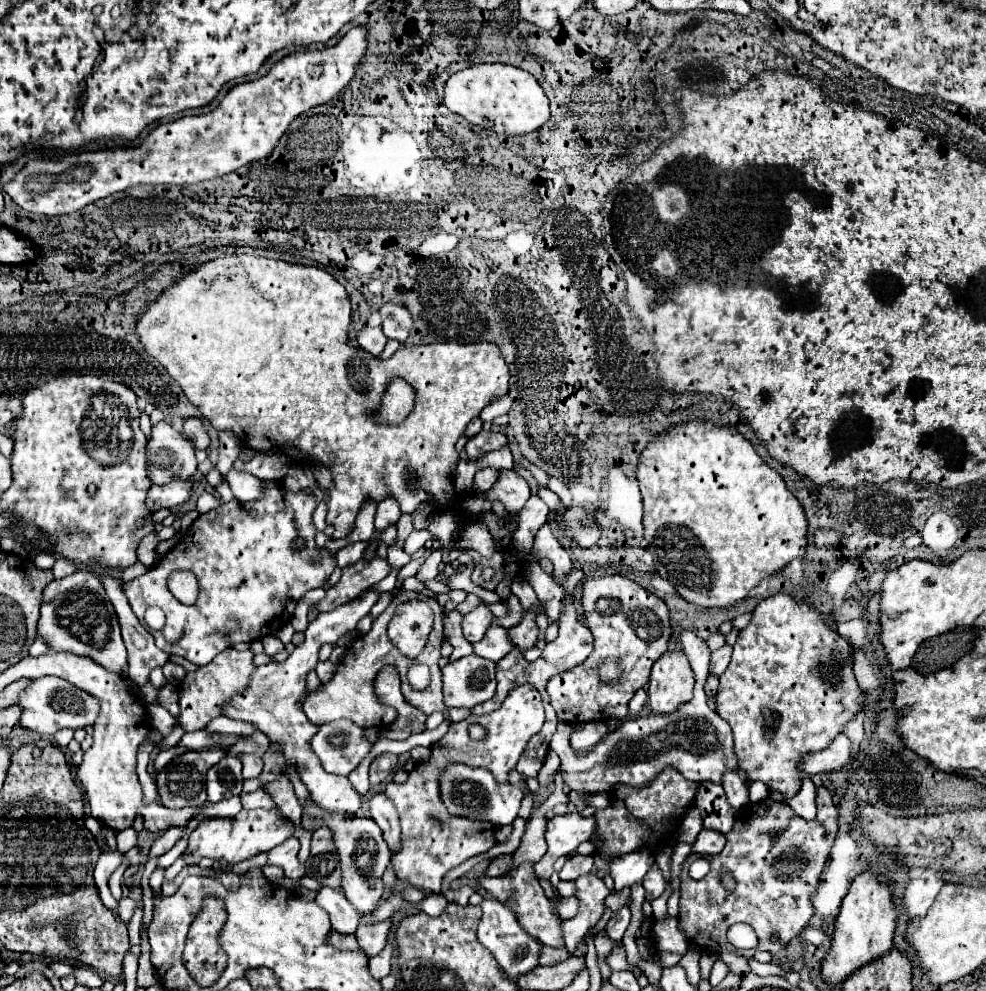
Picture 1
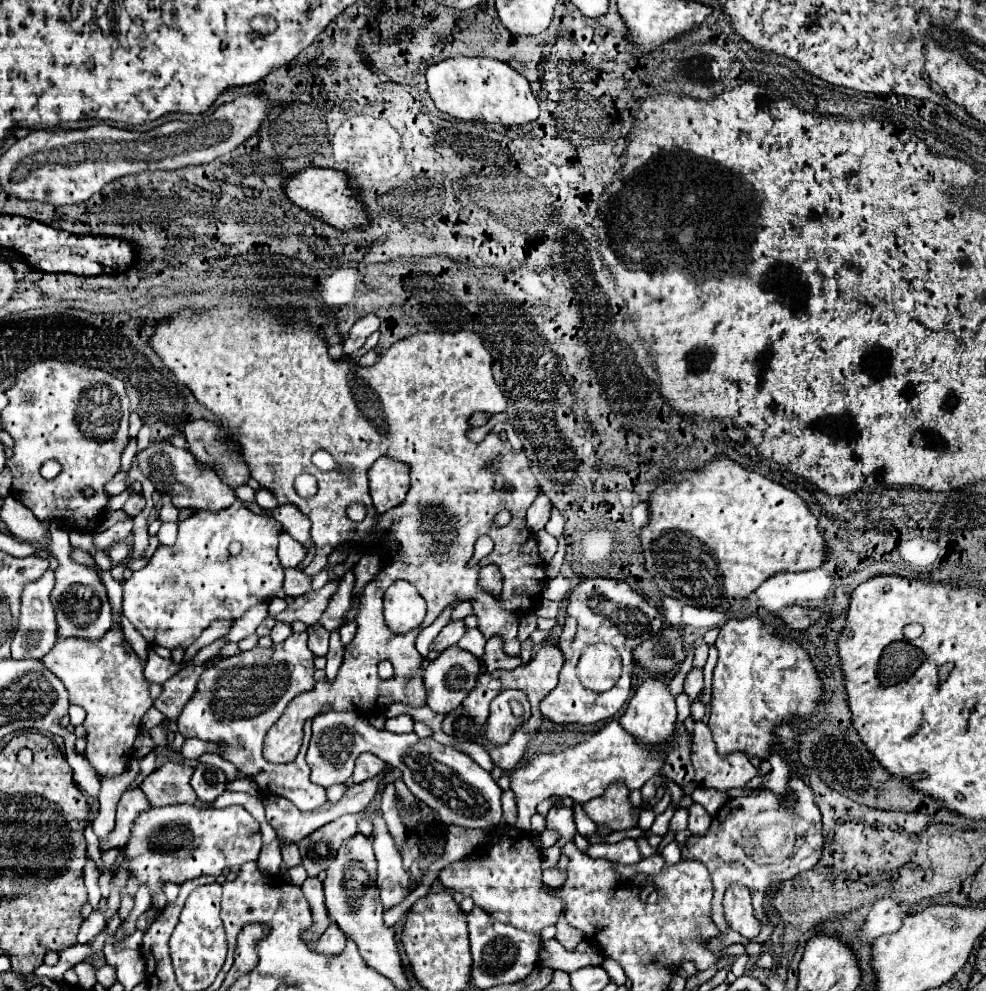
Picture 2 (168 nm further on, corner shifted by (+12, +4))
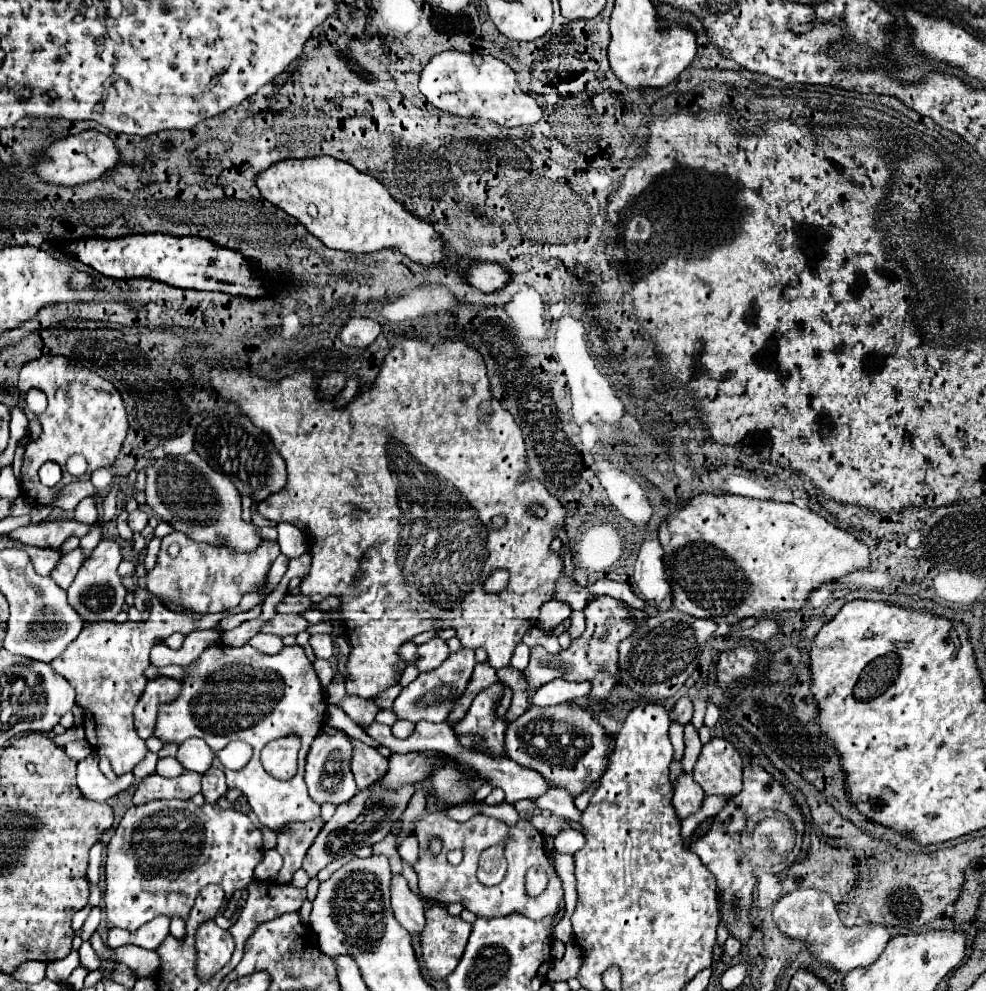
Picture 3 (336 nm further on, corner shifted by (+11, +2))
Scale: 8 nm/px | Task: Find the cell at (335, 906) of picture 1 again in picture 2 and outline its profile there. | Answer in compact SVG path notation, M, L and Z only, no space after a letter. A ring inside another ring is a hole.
M330 924L328 930L322 934L322 938L312 944L312 950L324 956L338 956L340 952L344 952L344 948L346 948L346 938L340 932L340 928L336 928L336 924Z

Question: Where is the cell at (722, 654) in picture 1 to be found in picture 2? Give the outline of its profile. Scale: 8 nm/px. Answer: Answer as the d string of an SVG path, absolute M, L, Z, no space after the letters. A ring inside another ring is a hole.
M690 670L690 672L686 674L684 692L688 694L688 700L690 700L690 702L694 702L694 700L700 696L700 692L702 692L702 682L704 682L702 670Z

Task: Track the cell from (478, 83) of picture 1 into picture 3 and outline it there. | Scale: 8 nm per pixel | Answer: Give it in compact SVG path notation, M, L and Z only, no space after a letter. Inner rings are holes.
M457 50L441 52L423 68L419 90L439 110L461 118L485 118L507 128L535 124L543 116L535 98L521 90L517 74L493 56Z

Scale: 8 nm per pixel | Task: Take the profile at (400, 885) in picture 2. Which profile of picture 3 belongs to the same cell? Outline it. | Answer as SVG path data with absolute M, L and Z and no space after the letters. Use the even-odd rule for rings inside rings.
M393 874L389 888L391 888L391 908L393 908L395 920L411 934L419 934L425 924L425 918L423 918L425 908L419 894L415 894L409 888L403 874Z

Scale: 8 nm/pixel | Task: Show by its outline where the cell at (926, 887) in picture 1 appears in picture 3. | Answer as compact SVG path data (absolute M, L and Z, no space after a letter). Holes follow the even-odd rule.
M813 888L789 892L783 898L779 898L777 904L773 906L773 920L779 926L779 930L785 932L787 936L809 942L811 952L823 964L833 966L841 974L847 974L849 970L853 970L857 966L873 964L891 938L887 926L867 924L867 926L847 928L847 926L839 924L835 904L831 900L825 900L825 898L829 898L825 892L819 892Z

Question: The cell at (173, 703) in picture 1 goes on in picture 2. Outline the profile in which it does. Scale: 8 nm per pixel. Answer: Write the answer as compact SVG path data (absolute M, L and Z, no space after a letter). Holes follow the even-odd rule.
M152 752L152 754L148 754L148 756L140 762L140 774L138 774L138 778L136 778L128 788L130 788L130 790L132 790L132 788L138 788L140 782L142 782L148 774L152 774L156 768L158 768L158 764L156 764L156 754Z

